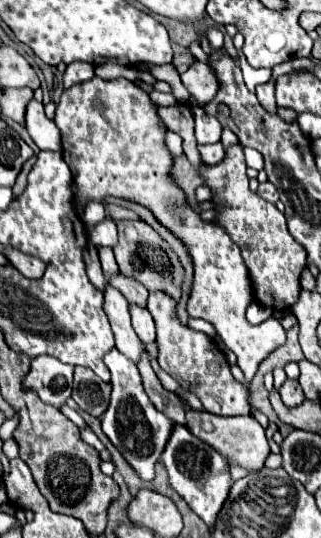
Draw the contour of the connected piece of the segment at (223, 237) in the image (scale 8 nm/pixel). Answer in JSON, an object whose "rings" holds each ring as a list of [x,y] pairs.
{"rings":[[[93,77],[63,91],[55,125],[61,131],[63,157],[73,173],[81,205],[87,205],[89,199],[103,201],[105,197],[139,203],[149,207],[153,217],[187,247],[193,263],[193,287],[187,313],[215,327],[225,347],[237,355],[237,365],[245,375],[243,385],[249,387],[259,363],[285,343],[285,331],[275,317],[261,325],[251,325],[245,319],[245,309],[251,303],[251,285],[239,247],[225,229],[217,223],[203,221],[185,201],[183,189],[171,175],[173,155],[165,147],[165,129],[149,95],[127,79],[105,81]]]}

